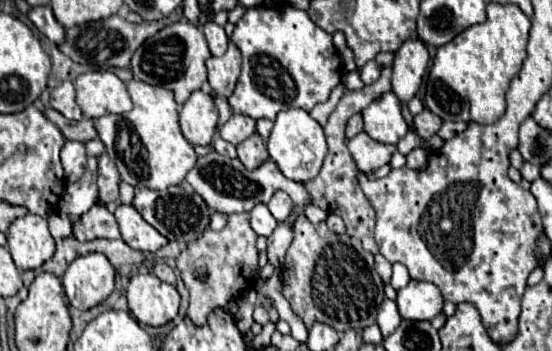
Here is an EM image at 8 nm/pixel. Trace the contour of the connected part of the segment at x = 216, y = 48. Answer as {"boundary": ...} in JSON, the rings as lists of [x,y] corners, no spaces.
{"boundary":[[[207,22],[205,28],[205,38],[207,38],[207,44],[209,44],[209,50],[213,56],[223,56],[227,52],[227,44],[229,44],[229,38],[225,34],[225,30],[221,26],[217,26],[215,22]]]}

